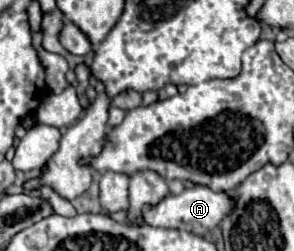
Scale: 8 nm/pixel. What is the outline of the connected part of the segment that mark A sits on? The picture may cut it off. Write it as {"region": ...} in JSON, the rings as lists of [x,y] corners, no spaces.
{"region":[[[195,185],[179,195],[163,197],[157,205],[143,205],[141,219],[145,225],[163,227],[163,229],[183,229],[195,235],[205,235],[221,223],[221,217],[229,213],[229,209],[233,209],[233,201],[229,201],[227,193],[213,193],[209,187]]]}

